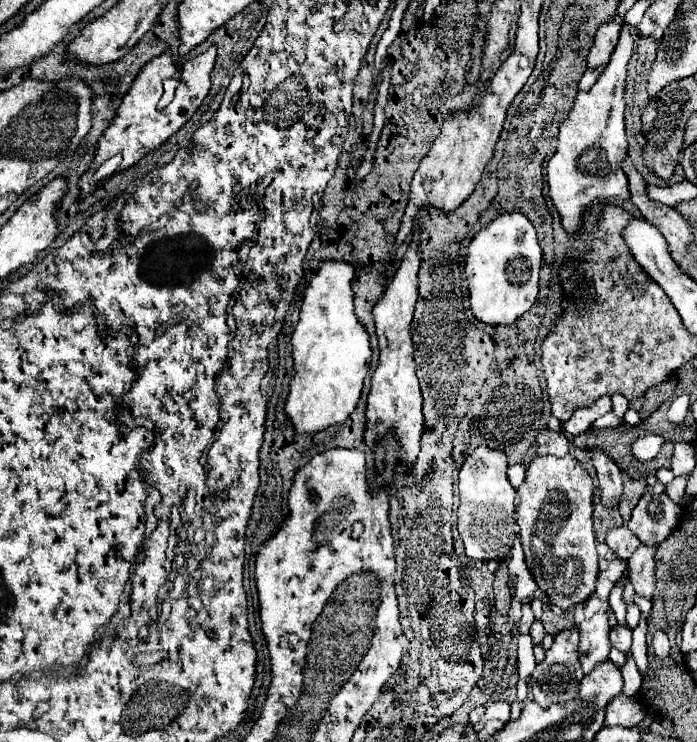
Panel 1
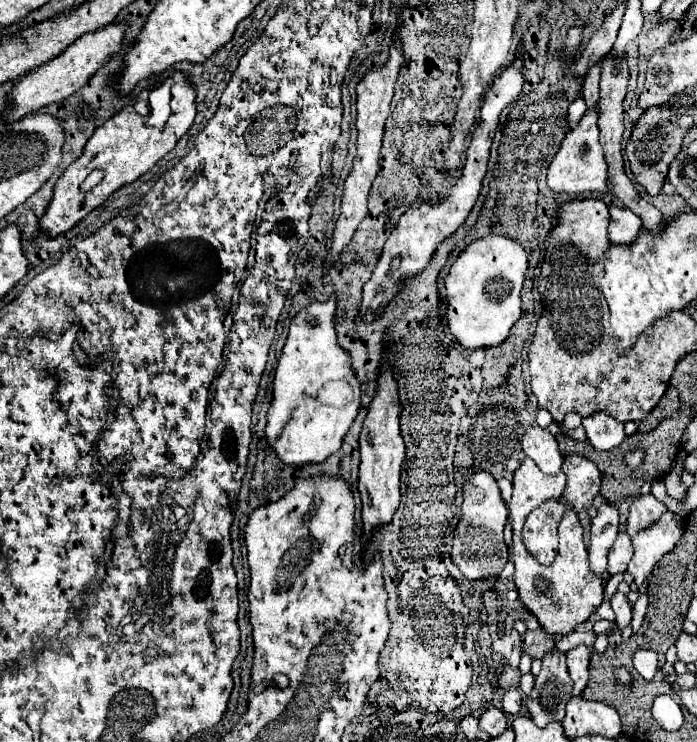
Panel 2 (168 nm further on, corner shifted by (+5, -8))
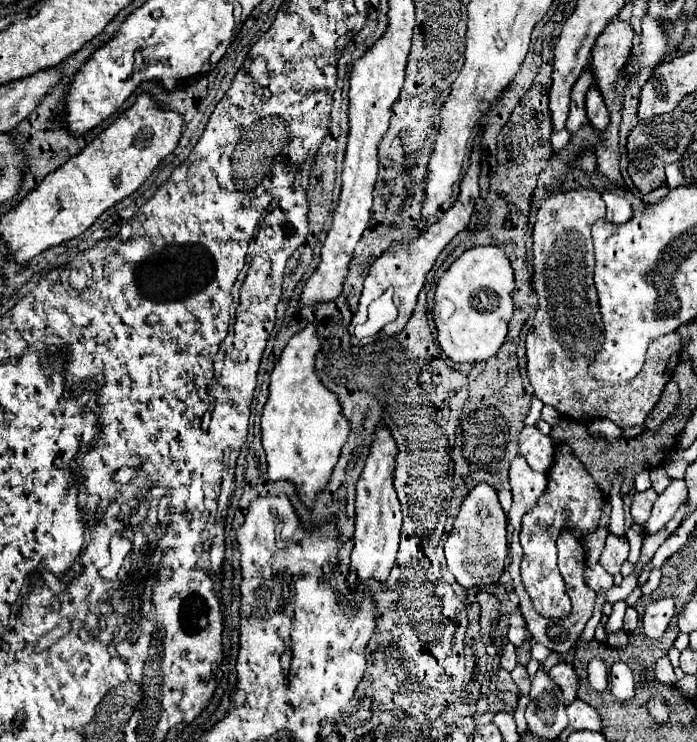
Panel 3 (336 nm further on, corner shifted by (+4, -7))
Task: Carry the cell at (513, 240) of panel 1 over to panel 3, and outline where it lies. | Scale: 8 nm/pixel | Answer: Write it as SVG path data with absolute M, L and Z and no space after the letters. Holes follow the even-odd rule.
M474 247L462 253L448 271L440 277L436 285L436 297L434 297L434 309L432 317L438 331L438 345L444 351L444 355L454 363L480 363L490 359L500 345L504 343L508 321L512 319L512 293L514 289L514 271L510 261L506 259L504 251L498 247Z

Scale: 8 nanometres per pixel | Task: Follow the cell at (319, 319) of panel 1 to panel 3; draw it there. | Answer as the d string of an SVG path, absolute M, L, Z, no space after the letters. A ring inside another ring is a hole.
M316 323L306 325L288 341L270 375L270 393L260 419L268 481L284 479L294 483L302 505L308 509L312 509L316 495L326 489L340 449L350 433L348 419L344 419L336 395L332 395L316 375L314 355L318 349L320 339L316 337Z

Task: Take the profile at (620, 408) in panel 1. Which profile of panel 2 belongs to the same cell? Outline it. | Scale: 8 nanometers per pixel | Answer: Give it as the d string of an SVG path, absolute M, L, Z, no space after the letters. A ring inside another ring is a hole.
M599 410L595 414L591 414L589 418L583 418L583 428L587 432L589 442L597 448L597 450L613 450L615 446L619 446L625 438L623 432L623 422L615 420L611 414L607 414L605 410Z

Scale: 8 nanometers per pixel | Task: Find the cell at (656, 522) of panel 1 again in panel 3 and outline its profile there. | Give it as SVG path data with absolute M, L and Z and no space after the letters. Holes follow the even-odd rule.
M648 489L644 493L636 493L632 497L632 519L634 519L634 523L644 525L648 521L648 515L652 511L656 497L658 497L658 493L654 489Z

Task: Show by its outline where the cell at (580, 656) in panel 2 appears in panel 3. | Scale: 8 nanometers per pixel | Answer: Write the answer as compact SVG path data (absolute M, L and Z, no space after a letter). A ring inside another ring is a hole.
M558 663L550 669L550 679L556 681L556 685L562 689L564 695L564 703L572 703L576 699L576 689L578 689L578 677L572 665L568 663Z

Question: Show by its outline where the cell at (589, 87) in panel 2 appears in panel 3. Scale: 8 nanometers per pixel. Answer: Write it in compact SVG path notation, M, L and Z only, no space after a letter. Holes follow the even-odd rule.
M590 89L586 93L586 115L588 115L588 121L590 121L590 125L594 129L598 129L598 131L606 131L608 129L610 113L608 113L606 103L600 97L598 89Z

